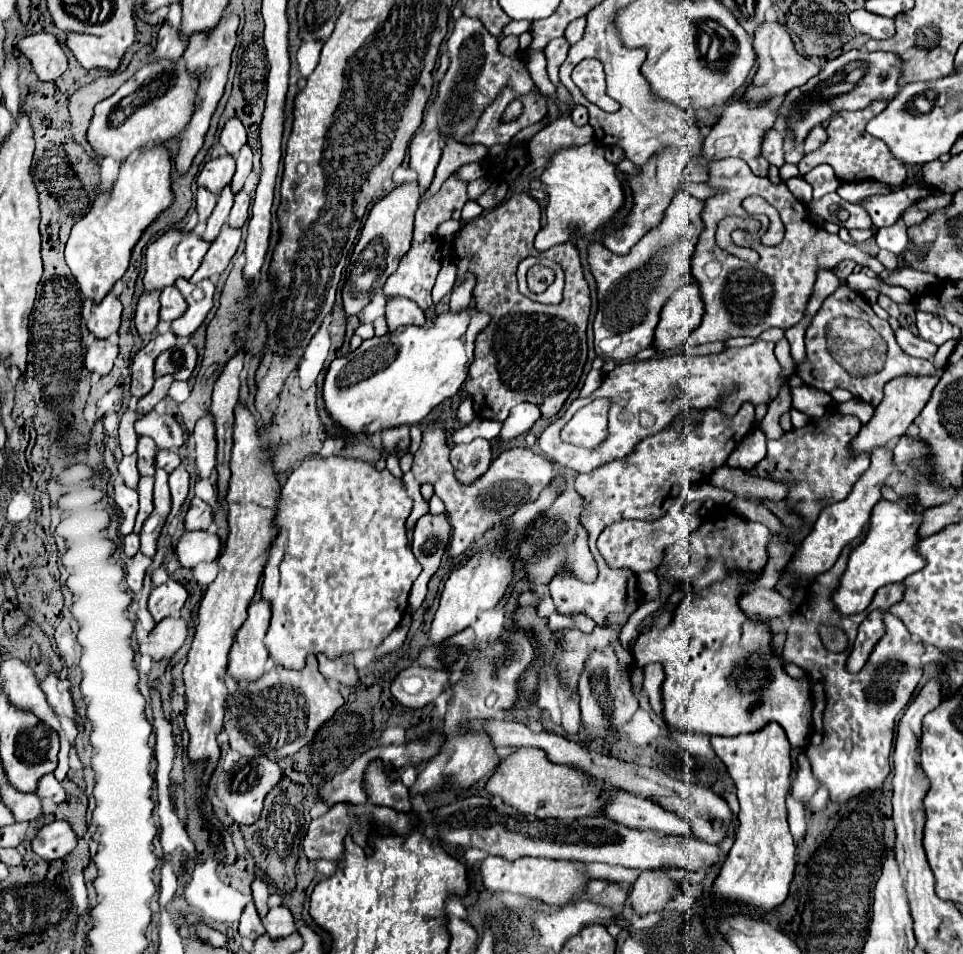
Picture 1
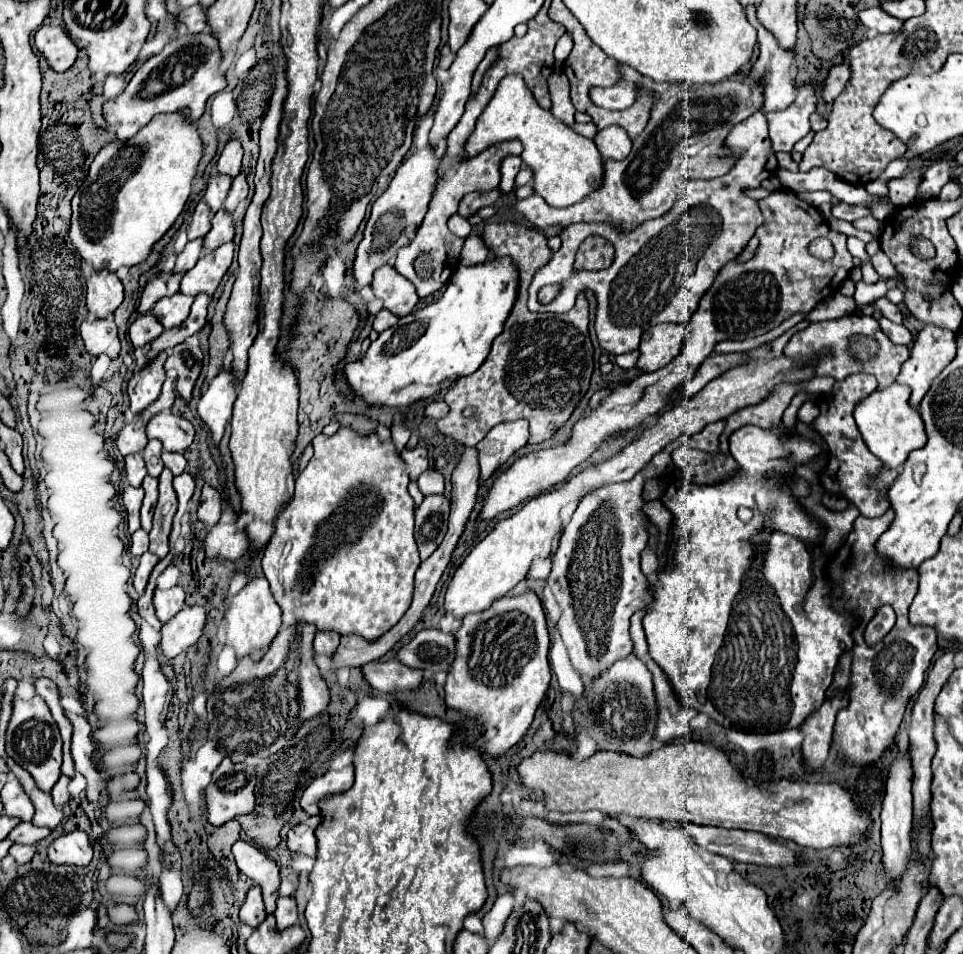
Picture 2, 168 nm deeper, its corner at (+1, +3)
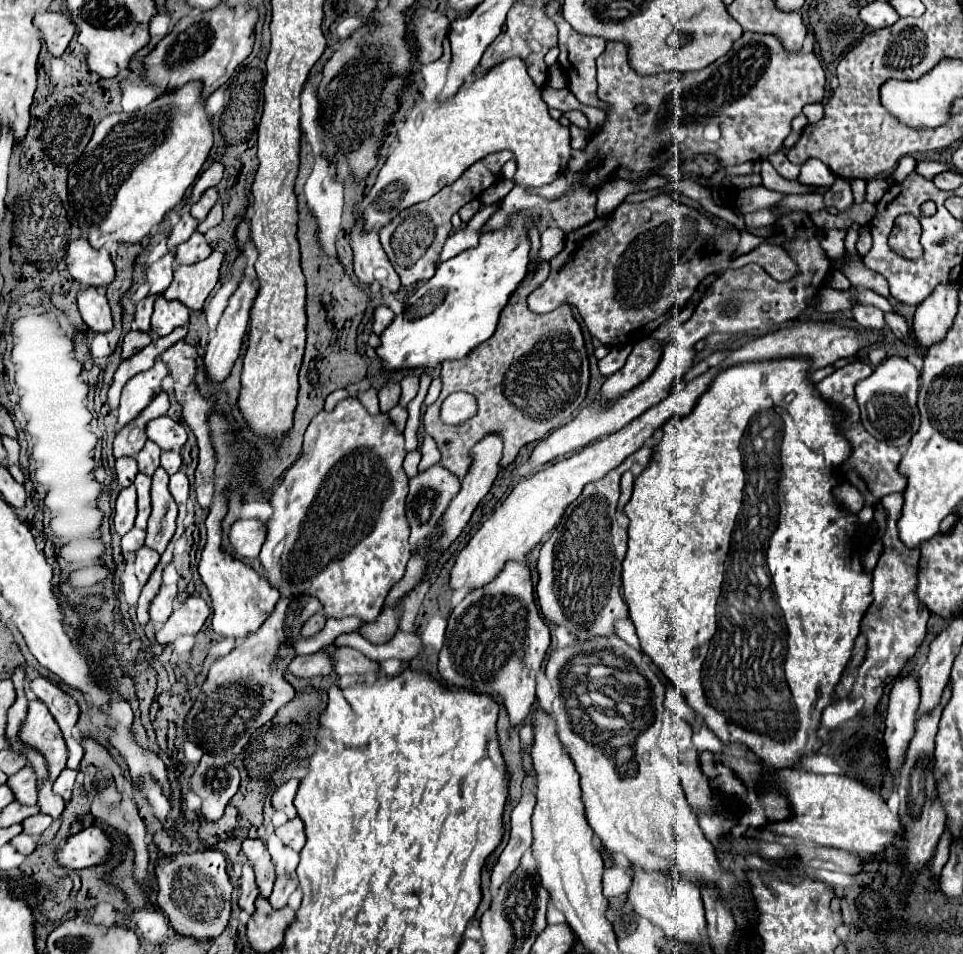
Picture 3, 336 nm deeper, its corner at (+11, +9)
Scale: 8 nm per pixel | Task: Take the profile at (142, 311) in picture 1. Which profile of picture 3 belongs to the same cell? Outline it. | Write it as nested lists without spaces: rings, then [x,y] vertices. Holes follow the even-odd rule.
[[[129,331],[121,343],[121,359],[133,357],[135,353],[139,353],[149,343],[151,343],[151,335],[141,333],[141,331]]]

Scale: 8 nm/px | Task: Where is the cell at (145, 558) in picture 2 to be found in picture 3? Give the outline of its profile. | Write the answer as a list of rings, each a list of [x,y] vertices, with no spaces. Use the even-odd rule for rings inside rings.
[[[141,547],[141,549],[137,551],[137,559],[135,559],[135,575],[137,575],[137,579],[139,579],[141,585],[147,583],[149,575],[155,571],[159,559],[161,559],[161,555],[159,555],[157,551],[149,549],[149,547]]]

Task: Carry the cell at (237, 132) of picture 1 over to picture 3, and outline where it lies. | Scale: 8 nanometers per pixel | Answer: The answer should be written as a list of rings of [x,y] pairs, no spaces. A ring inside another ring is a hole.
[[[213,163],[193,185],[193,191],[191,191],[191,197],[189,197],[189,203],[197,203],[199,197],[209,189],[209,187],[215,187],[223,177],[223,165],[221,163]]]

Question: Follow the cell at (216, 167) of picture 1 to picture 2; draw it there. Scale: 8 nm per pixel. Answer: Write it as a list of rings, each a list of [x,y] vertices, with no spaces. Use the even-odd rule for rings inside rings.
[[[209,175],[203,199],[211,207],[211,213],[217,213],[223,207],[223,201],[229,193],[229,187],[231,187],[231,177],[229,175]]]

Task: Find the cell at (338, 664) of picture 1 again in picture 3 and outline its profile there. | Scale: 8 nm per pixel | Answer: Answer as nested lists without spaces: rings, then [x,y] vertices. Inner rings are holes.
[[[317,613],[317,615],[309,617],[309,619],[303,623],[303,627],[301,627],[301,635],[303,635],[303,637],[311,637],[311,635],[319,633],[319,631],[323,629],[325,621],[327,621],[327,619],[325,619],[321,613]]]

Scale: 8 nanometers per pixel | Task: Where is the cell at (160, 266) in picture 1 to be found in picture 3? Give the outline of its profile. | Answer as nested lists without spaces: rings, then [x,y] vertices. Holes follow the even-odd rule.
[[[145,297],[137,303],[137,311],[135,311],[135,327],[143,333],[153,333],[151,331],[151,313],[153,313],[153,303],[155,297]]]

